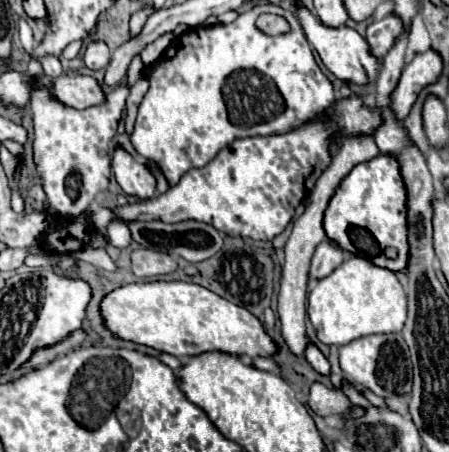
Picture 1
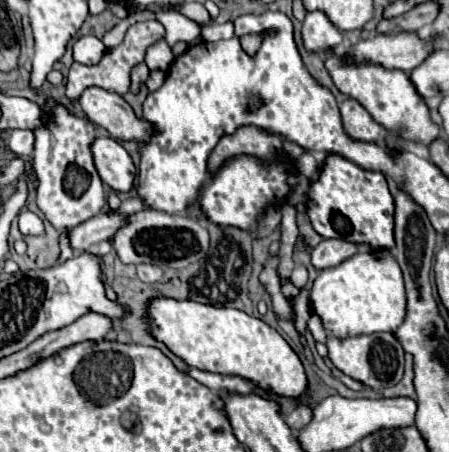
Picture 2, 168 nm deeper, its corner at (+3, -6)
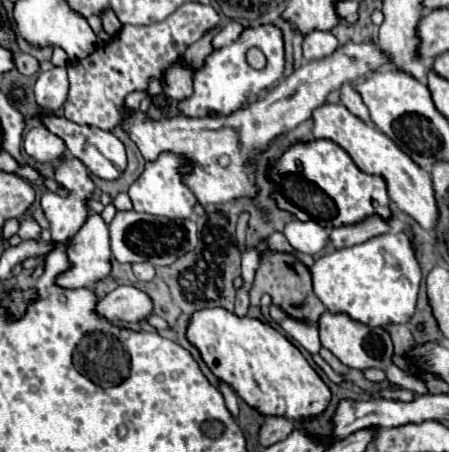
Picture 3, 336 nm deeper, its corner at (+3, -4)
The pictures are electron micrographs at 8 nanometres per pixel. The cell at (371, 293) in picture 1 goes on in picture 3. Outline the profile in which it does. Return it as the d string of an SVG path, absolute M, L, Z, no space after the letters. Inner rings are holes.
M404 232L382 234L360 246L334 250L318 258L310 274L314 294L332 314L348 314L356 322L382 328L390 324L408 324L414 316L422 274Z

